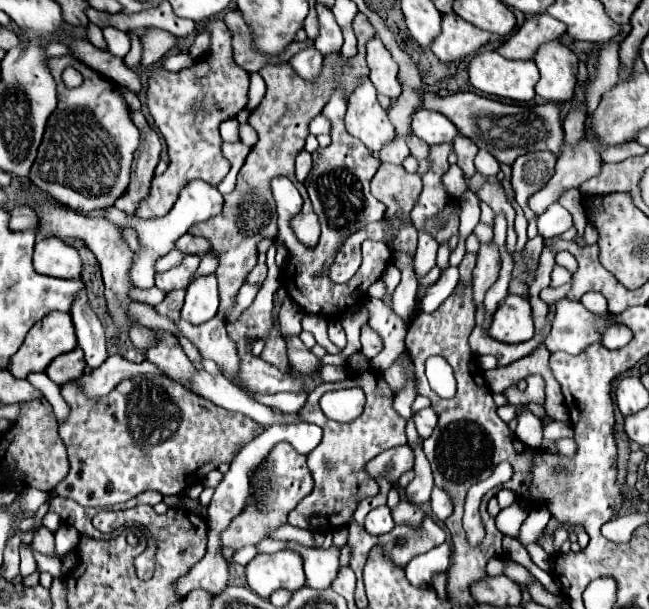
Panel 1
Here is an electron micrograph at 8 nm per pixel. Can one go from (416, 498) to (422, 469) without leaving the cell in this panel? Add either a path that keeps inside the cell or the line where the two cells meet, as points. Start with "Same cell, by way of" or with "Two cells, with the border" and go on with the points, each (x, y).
Same cell, by way of (420, 495)

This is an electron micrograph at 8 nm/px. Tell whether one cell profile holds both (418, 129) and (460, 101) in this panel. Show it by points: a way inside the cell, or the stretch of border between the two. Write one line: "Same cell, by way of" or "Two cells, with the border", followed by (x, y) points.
Two cells, with the border (419, 108), (440, 112), (441, 114), (443, 114), (443, 116), (446, 116), (453, 124), (455, 124), (457, 130), (459, 130), (460, 132), (460, 135)

